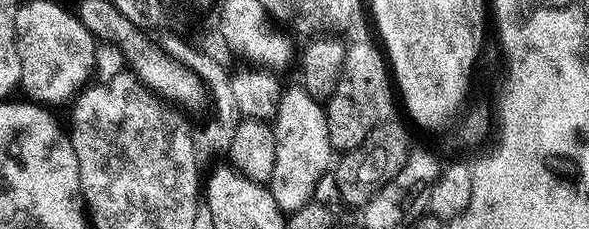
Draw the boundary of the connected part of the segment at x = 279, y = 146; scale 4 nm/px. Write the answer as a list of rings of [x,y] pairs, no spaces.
[[[302,85],[287,86],[277,96],[272,130],[274,166],[268,171],[268,186],[279,209],[289,213],[311,202],[316,181],[320,181],[320,177],[331,170],[336,153],[330,145],[323,104],[310,96]]]

